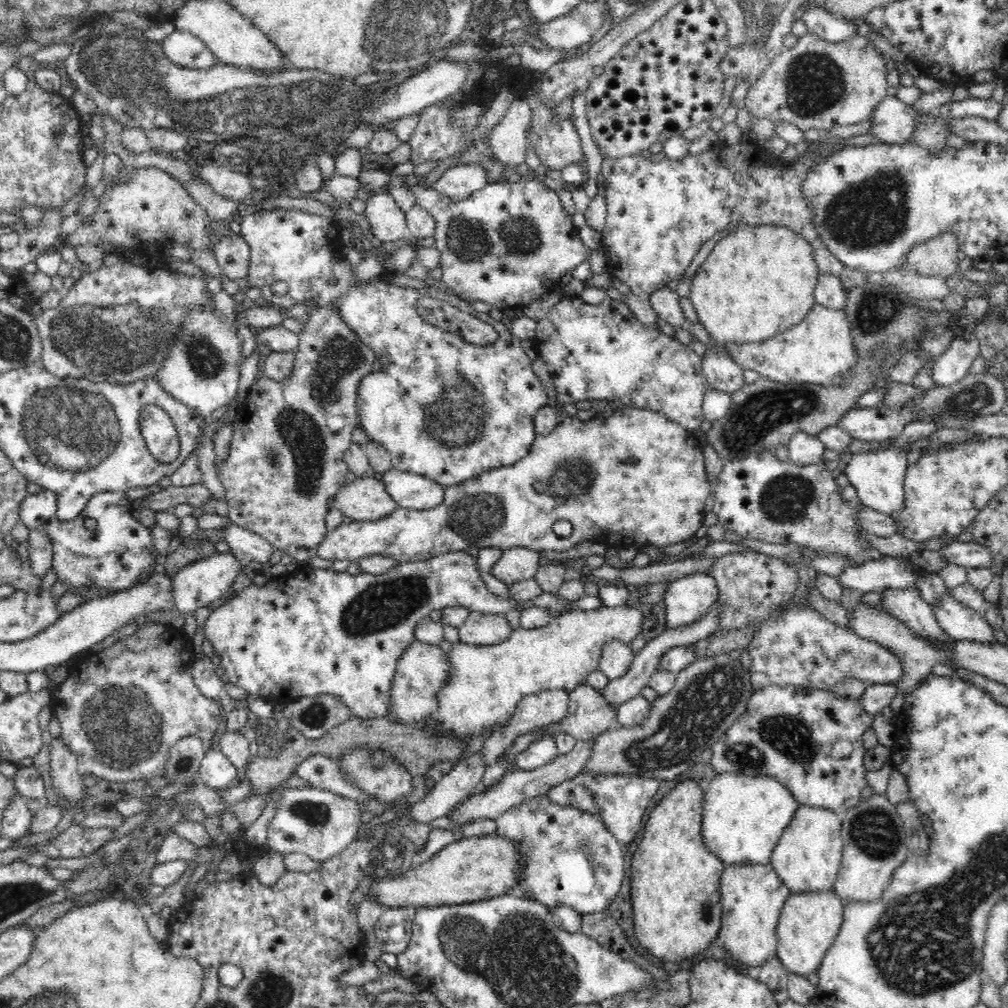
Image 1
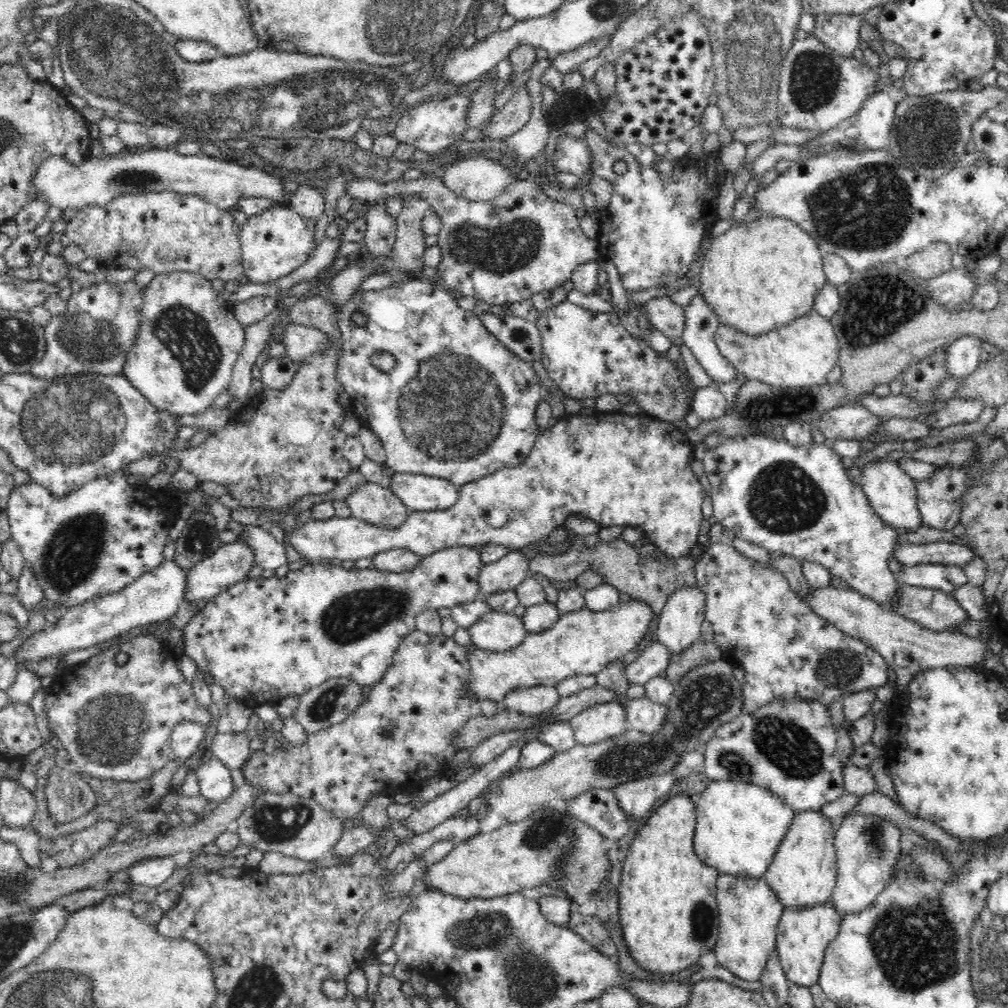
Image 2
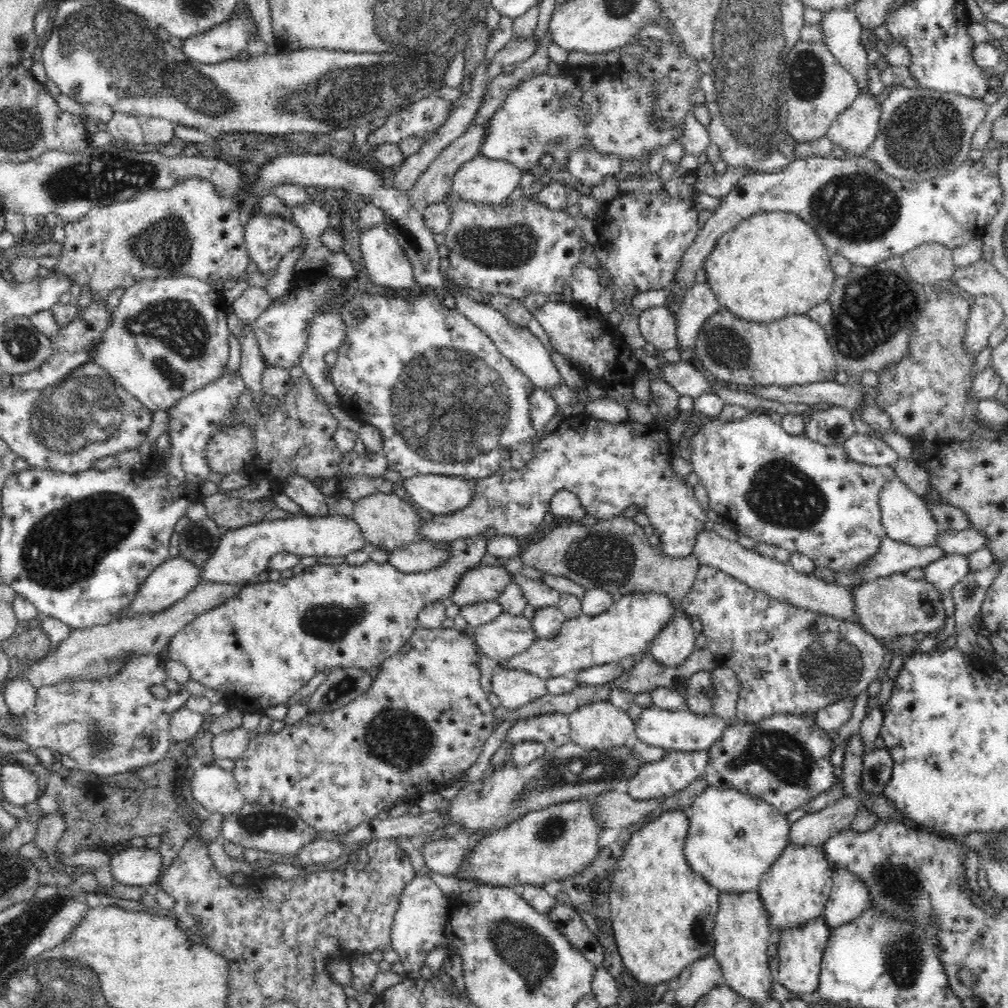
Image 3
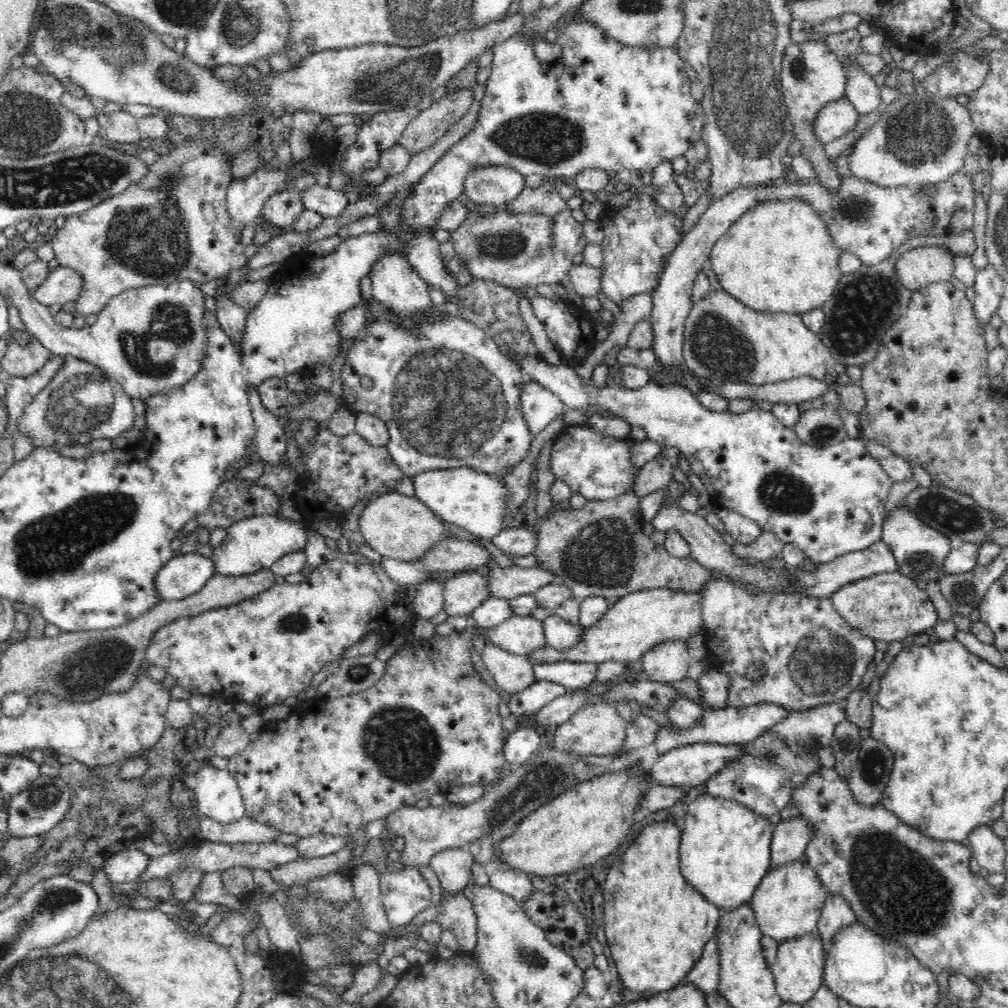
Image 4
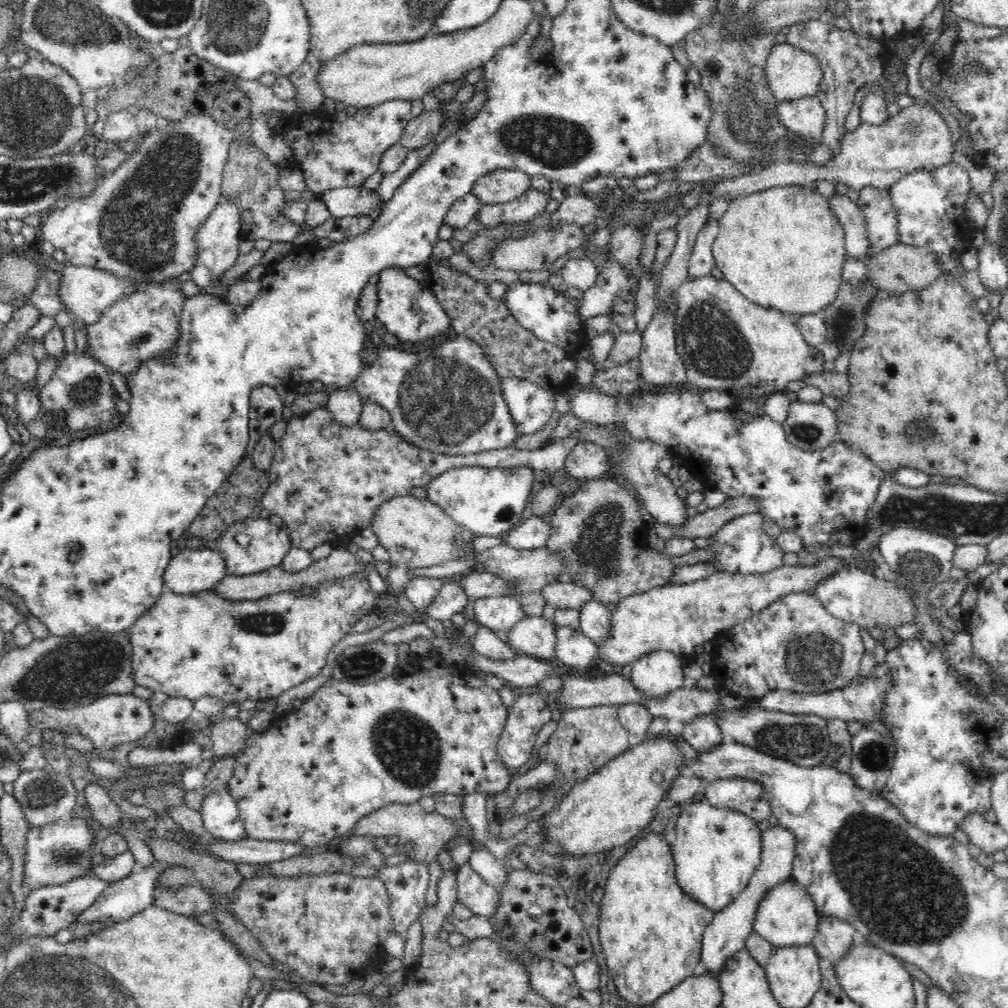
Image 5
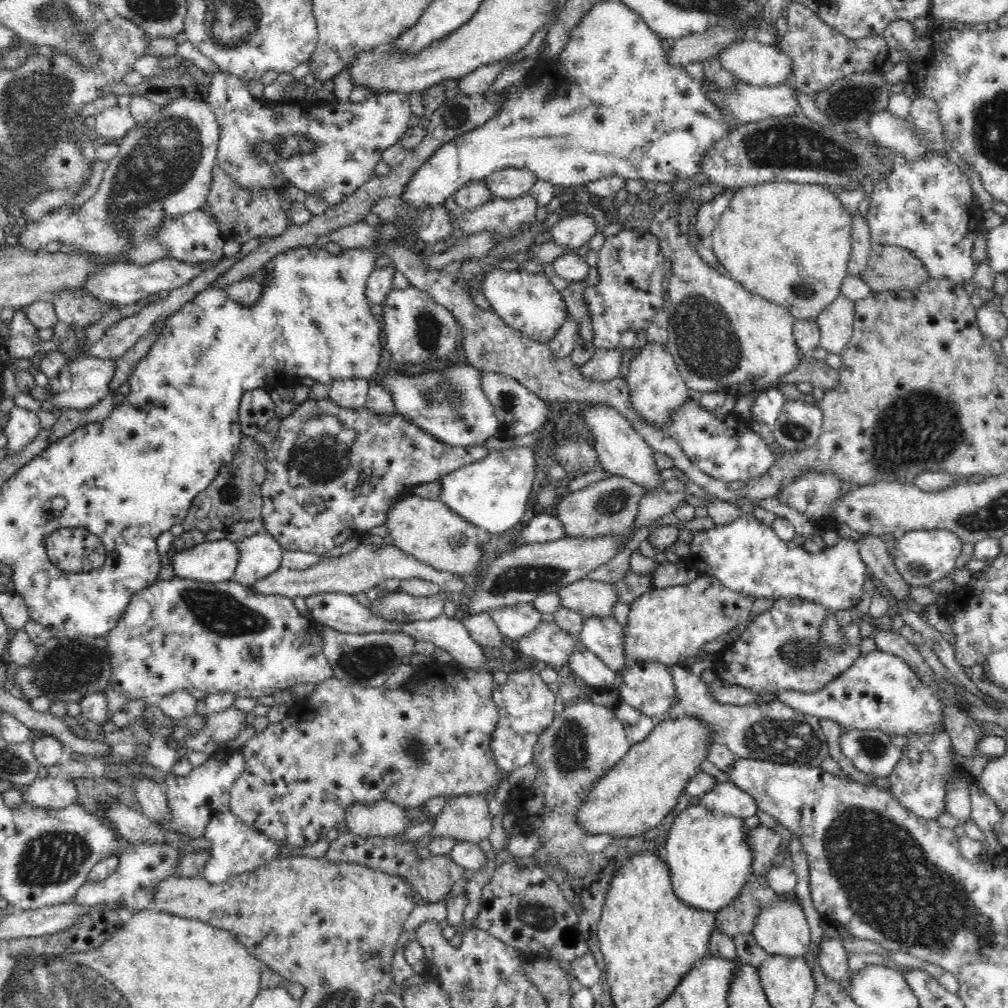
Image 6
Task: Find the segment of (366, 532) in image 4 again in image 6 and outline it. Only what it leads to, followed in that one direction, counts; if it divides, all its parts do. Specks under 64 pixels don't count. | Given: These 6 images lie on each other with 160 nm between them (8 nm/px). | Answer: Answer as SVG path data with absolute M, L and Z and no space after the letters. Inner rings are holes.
M410 493L390 508L385 524L393 545L398 549L436 570L450 572L457 577L475 572L482 558L482 544L490 540L490 533L467 522L440 499L432 500Z

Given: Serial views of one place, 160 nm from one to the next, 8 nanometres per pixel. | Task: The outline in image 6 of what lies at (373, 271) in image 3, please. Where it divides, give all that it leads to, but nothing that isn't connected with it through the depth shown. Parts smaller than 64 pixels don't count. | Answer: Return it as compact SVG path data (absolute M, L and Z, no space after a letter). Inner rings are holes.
M415 287L405 290L392 290L384 302L384 332L386 333L386 348L391 359L402 366L416 366L428 360L444 360L456 350L458 322L455 317L440 304L432 302L426 291Z

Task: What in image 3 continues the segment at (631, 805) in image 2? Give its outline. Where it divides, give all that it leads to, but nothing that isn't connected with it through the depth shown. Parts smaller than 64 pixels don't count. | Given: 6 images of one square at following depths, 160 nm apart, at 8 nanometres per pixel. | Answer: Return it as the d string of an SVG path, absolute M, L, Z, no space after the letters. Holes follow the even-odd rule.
M668 751L668 754L658 762L646 763L638 769L631 778L628 794L637 800L650 800L672 796L690 786L698 778L705 778L706 768L709 766L709 752L680 752Z

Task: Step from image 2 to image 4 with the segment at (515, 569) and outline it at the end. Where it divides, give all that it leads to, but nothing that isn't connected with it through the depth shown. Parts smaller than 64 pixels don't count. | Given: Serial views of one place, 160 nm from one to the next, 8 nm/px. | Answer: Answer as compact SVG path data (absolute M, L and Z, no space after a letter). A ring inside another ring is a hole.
M476 571L460 572L443 584L443 609L449 616L470 616L473 610L482 604L491 594L489 580Z

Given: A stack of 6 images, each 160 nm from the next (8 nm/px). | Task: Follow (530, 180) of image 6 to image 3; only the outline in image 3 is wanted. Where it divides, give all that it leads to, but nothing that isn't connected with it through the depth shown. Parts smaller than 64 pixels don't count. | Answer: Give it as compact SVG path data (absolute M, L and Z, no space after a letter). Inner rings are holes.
M478 155L456 171L451 192L465 201L498 205L518 188L523 173L511 162Z

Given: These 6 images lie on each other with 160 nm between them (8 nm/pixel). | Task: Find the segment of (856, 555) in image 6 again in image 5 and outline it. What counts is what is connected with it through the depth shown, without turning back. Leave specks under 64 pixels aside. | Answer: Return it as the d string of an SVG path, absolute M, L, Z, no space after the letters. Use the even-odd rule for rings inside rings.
M760 512L742 514L730 520L722 529L712 536L712 545L707 549L714 552L715 569L730 574L754 574L772 572L784 566L784 552L782 547L763 529L763 516ZM858 567L838 569L830 578L820 581L813 588L813 595L825 606L834 617L844 622L856 623L860 628L878 627L882 630L896 629L908 623L914 623L915 606L911 601L912 592L901 583L893 583L872 575Z

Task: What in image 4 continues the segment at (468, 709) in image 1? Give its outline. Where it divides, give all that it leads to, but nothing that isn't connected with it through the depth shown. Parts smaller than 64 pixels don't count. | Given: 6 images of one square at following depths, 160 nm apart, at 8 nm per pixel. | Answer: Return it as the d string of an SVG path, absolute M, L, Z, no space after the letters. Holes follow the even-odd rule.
M655 588L626 594L608 609L608 612L590 628L582 628L582 640L570 648L558 652L548 645L534 650L528 659L534 663L570 662L623 662L642 658L654 645L672 640L688 640L693 634L703 634L702 590L696 592Z

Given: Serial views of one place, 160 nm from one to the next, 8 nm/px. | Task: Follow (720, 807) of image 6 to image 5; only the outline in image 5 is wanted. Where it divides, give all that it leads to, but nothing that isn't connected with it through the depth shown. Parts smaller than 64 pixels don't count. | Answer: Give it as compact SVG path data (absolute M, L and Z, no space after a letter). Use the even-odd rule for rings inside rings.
M724 778L709 782L704 800L712 806L738 810L755 821L766 820L771 815L764 787L746 778Z

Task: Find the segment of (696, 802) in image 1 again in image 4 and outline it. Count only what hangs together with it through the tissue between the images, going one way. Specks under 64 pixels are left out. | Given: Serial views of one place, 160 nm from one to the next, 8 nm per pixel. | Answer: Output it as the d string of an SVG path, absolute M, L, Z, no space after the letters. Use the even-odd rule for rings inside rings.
M670 821L645 826L626 852L610 866L603 886L605 937L618 974L630 996L642 997L667 992L680 984L700 960L705 944L715 934L722 910L708 902L682 876L680 870L681 830Z

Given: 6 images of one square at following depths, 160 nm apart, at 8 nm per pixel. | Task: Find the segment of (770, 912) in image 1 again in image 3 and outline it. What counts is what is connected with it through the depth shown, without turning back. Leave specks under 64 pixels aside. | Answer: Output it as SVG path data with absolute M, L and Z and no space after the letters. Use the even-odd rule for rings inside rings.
M724 892L720 894L719 909L713 928L715 945L714 957L718 959L724 982L740 997L756 1005L770 1000L772 973L769 967L767 948L773 935L766 909L759 892Z

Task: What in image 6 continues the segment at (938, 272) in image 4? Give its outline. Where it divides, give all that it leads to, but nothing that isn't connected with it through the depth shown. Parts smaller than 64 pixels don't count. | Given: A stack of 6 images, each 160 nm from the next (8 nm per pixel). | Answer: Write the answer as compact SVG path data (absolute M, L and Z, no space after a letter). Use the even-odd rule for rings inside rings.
M875 244L861 278L871 291L914 290L930 275L910 250L900 246Z

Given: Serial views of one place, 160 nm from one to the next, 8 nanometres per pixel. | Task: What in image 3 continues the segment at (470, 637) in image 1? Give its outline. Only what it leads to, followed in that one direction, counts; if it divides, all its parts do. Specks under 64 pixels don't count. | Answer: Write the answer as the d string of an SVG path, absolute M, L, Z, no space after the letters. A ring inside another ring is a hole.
M504 612L492 622L470 632L480 653L498 664L506 664L515 654L528 650L537 639L532 621L524 615L514 616Z

